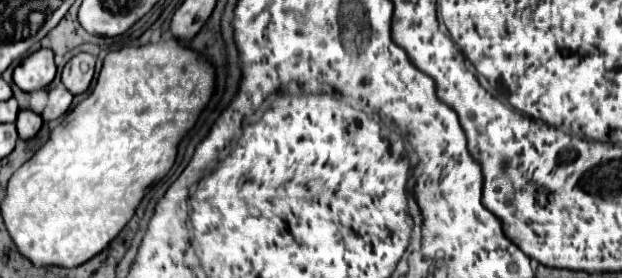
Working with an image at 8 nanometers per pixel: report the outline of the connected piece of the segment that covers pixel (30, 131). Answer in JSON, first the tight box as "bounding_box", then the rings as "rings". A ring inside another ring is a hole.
{"bounding_box":[16,110,42,140],"rings":[[[20,110],[18,112],[18,120],[16,120],[16,128],[22,140],[30,140],[38,134],[42,126],[42,118],[38,114],[34,114],[32,110]]]}

